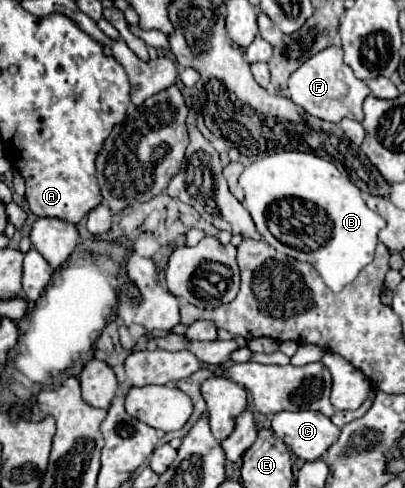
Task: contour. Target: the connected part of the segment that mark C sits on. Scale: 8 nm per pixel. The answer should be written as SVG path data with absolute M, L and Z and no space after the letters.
M284 411L272 417L272 431L304 461L316 461L338 439L340 429L320 411Z

